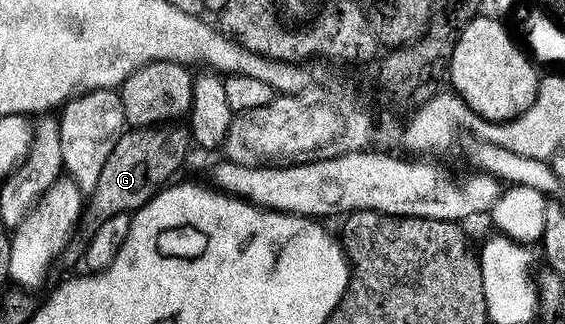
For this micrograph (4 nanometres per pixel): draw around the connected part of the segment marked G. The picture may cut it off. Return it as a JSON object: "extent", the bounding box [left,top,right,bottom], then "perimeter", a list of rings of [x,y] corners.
{"extent":[86,122,193,226],"perimeter":[[[172,122],[167,126],[129,127],[122,134],[122,138],[114,142],[114,150],[110,150],[110,158],[106,158],[106,166],[102,166],[98,186],[87,197],[86,220],[89,220],[89,225],[95,226],[106,222],[106,218],[114,214],[137,212],[143,204],[150,202],[150,198],[175,177],[172,175],[183,166],[184,159],[188,156],[188,147],[193,147],[193,144],[189,129],[180,122]]]}

